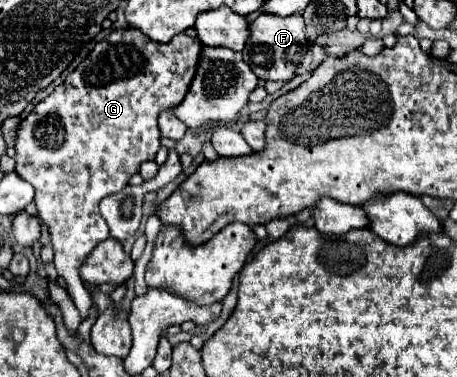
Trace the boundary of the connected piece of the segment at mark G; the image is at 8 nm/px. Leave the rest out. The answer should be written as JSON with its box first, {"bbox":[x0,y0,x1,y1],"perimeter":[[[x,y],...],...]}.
{"bbox":[16,27,200,319],"perimeter":[[[132,27],[116,29],[104,41],[96,43],[94,51],[64,79],[62,85],[58,85],[44,101],[40,101],[26,119],[22,119],[16,131],[16,173],[36,189],[34,203],[38,207],[38,219],[42,219],[48,227],[52,247],[56,251],[54,267],[68,283],[68,293],[82,319],[88,319],[92,299],[80,281],[78,267],[100,241],[110,237],[108,225],[100,217],[98,203],[102,197],[118,193],[122,187],[126,187],[130,177],[140,171],[140,165],[156,157],[160,149],[160,129],[156,123],[158,113],[184,101],[194,79],[200,47],[200,39],[188,37],[186,33],[172,37],[168,43],[158,43]]]}

